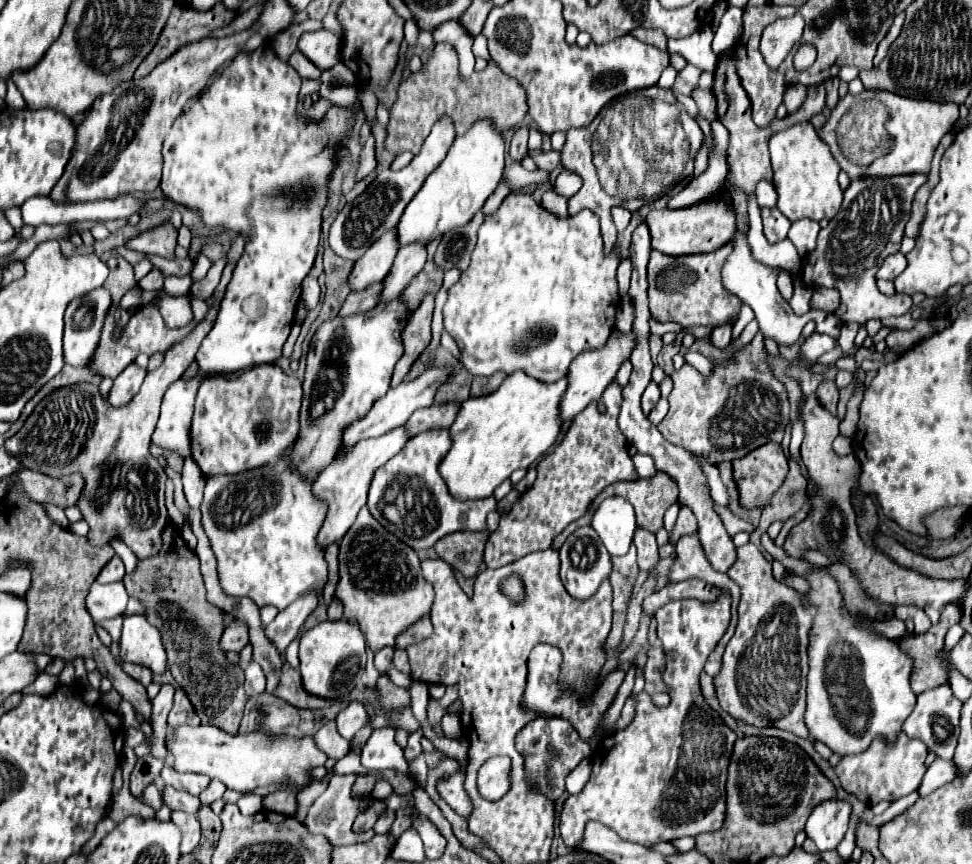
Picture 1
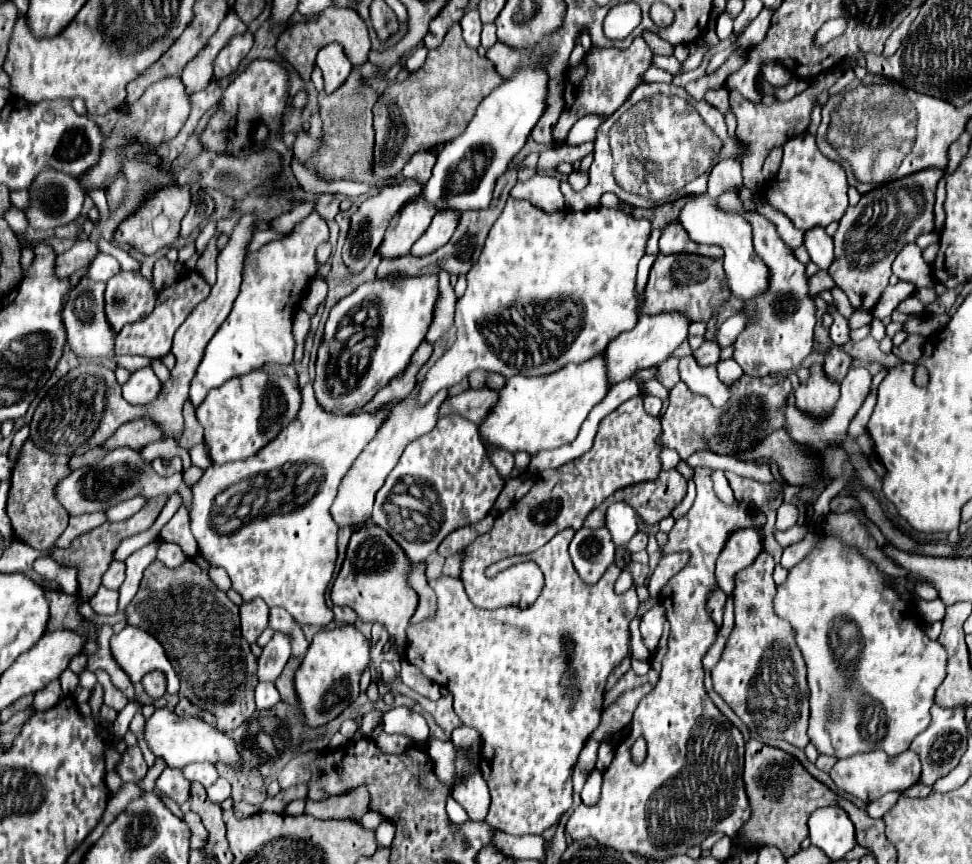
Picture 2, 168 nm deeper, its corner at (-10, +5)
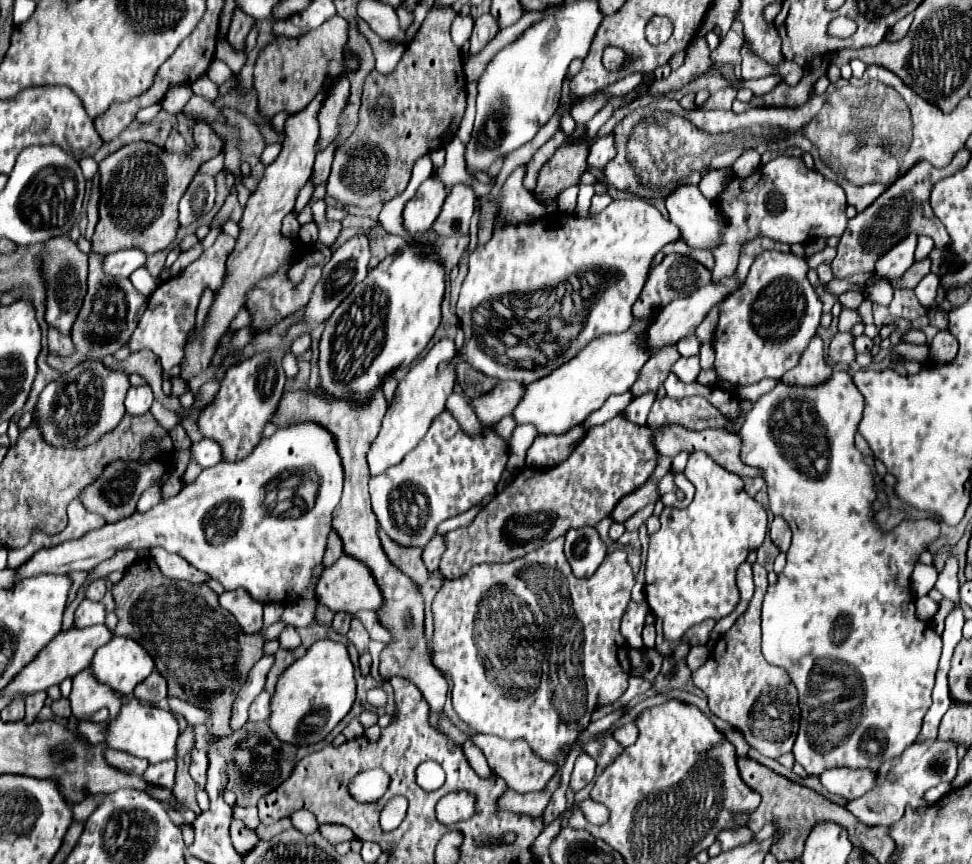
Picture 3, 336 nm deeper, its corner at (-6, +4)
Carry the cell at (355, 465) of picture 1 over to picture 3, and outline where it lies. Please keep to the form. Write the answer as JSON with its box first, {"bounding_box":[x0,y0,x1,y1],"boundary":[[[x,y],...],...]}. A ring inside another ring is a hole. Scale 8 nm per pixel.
{"bounding_box":[367,338,457,476],"boundary":[[[443,338],[397,384],[395,398],[393,398],[393,402],[385,414],[385,420],[383,420],[383,428],[367,456],[371,476],[385,472],[393,464],[399,464],[403,460],[403,456],[407,452],[411,452],[417,446],[417,442],[427,434],[431,422],[445,410],[445,400],[453,392],[455,378],[457,378],[455,364],[453,364],[455,356],[457,356],[455,342],[449,338]],[[441,364],[445,364],[445,366],[441,368]]]}

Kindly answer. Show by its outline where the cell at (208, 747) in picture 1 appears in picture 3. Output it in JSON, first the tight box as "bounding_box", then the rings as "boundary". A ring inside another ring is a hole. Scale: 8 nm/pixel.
{"bounding_box":[105,698,179,764],"boundary":[[[131,698],[121,706],[121,712],[117,714],[117,718],[109,720],[105,744],[107,744],[107,748],[121,750],[121,752],[133,754],[137,758],[145,758],[149,764],[157,764],[157,762],[175,758],[175,740],[177,738],[179,738],[179,728],[177,728],[175,716],[169,710],[157,708],[153,704],[145,704],[137,698]]]}

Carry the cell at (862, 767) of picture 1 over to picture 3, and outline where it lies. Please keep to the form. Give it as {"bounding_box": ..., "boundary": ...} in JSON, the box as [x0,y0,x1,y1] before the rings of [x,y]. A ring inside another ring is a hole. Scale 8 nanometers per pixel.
{"bounding_box":[819,768,875,800],"boundary":[[[831,768],[825,770],[819,778],[821,784],[827,788],[827,792],[841,796],[845,800],[863,796],[875,784],[875,772],[851,770],[851,768]]]}

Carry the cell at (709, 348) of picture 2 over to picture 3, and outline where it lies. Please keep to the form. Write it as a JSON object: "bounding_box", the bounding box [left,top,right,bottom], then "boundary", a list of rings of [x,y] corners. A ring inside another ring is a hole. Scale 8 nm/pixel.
{"bounding_box":[671,356,701,382],"boundary":[[[681,356],[681,358],[673,364],[671,372],[673,372],[681,382],[693,382],[693,380],[697,380],[697,376],[699,376],[699,372],[701,372],[699,356],[691,356],[691,358],[683,358],[683,356]]]}

